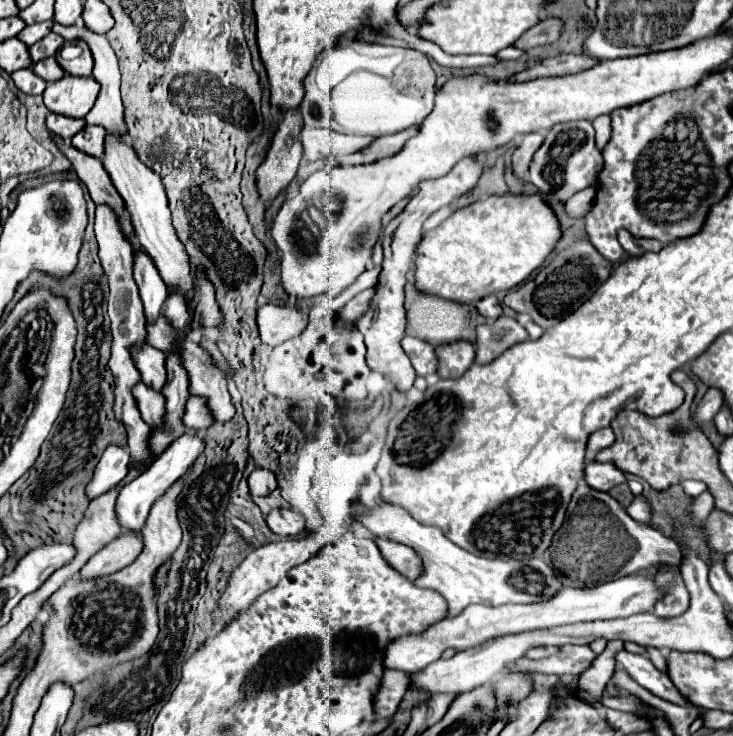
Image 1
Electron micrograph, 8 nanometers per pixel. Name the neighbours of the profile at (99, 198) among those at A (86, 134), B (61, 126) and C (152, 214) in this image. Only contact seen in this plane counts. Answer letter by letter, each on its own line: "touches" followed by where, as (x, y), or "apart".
A: touches (83, 152)
B: touches (61, 137)
C: touches (121, 196)

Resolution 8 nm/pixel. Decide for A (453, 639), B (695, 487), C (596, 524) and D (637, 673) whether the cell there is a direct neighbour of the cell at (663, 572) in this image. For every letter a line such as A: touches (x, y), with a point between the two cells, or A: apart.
A: touches (656, 590)
B: apart
C: touches (667, 563)
D: apart

